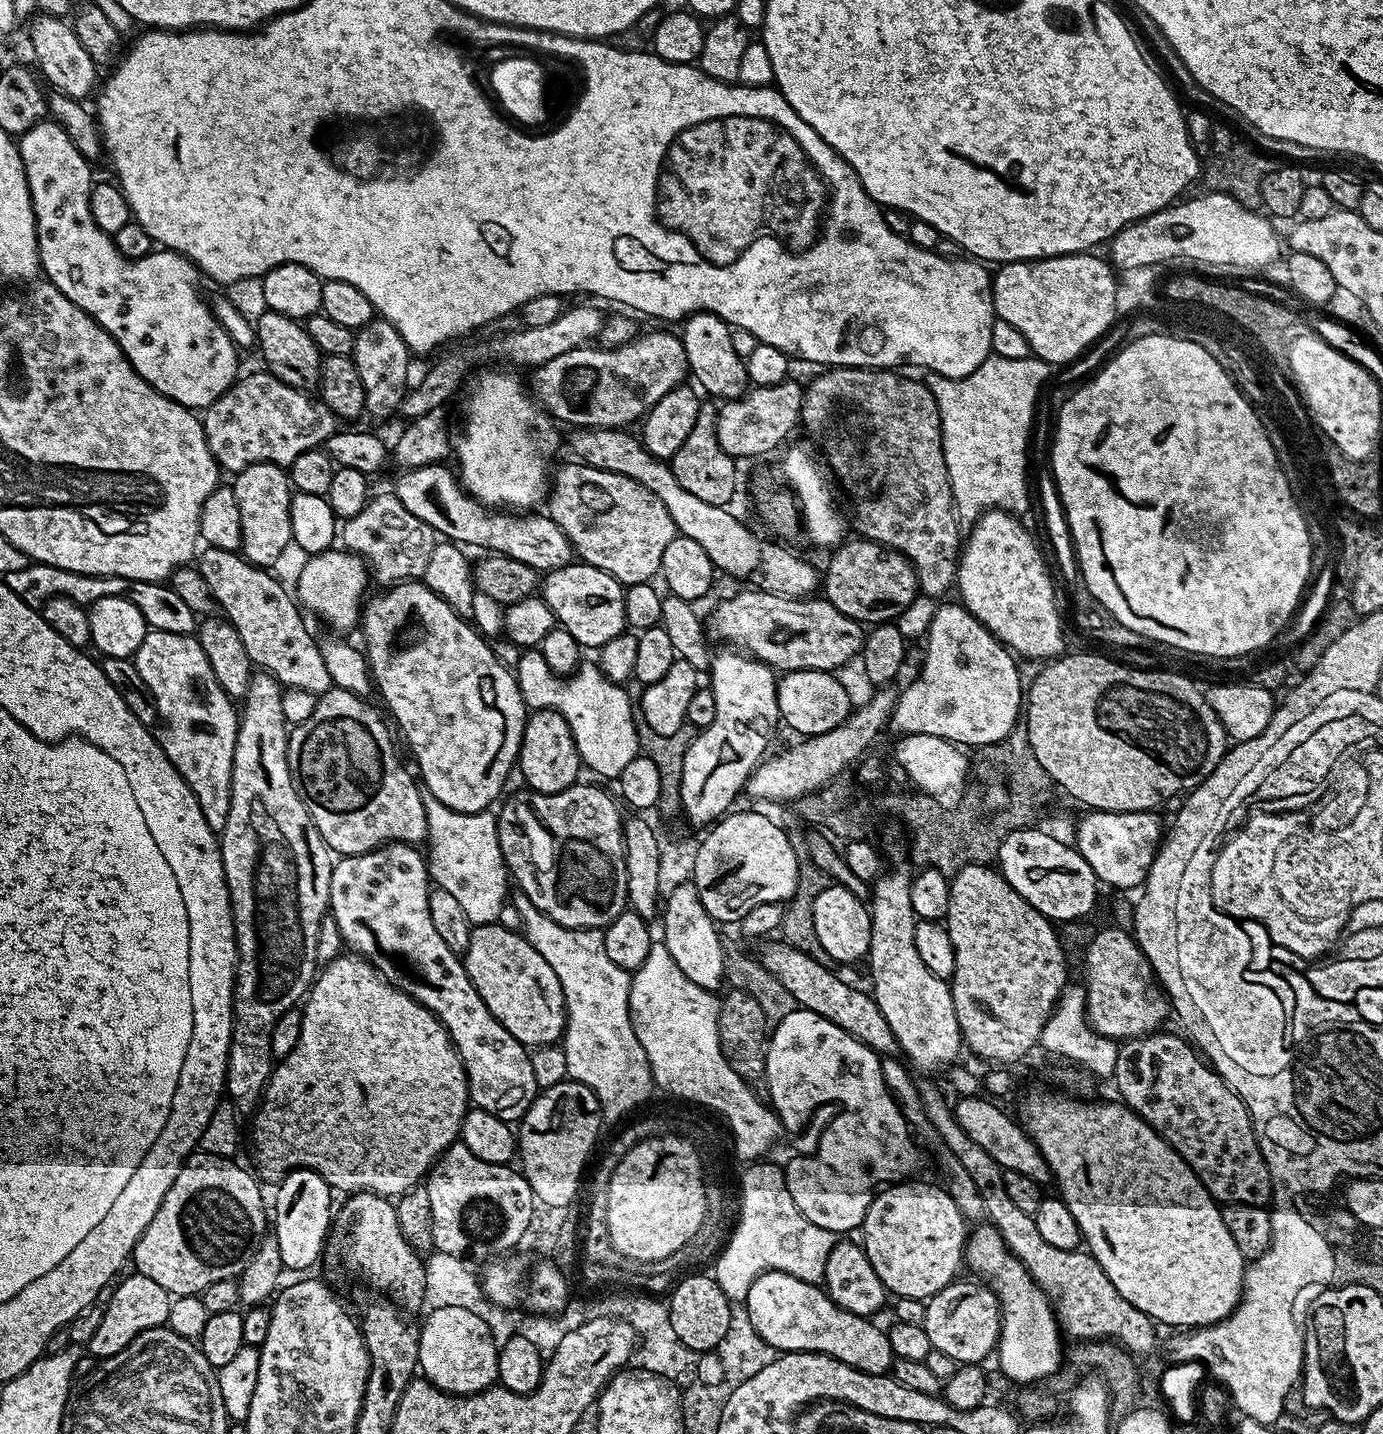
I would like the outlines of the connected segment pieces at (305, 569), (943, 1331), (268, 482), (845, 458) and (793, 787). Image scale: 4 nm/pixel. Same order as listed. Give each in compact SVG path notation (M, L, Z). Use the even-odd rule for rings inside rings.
M347 550L336 551L309 555L305 559L308 561L300 568L300 577L296 580L296 588L294 587L295 599L305 609L308 607L314 615L320 616L322 623L329 624L333 633L348 632L359 625L362 605L369 591L368 584L370 585L370 568L365 559Z
M963 1278L946 1285L925 1303L926 1318L923 1326L933 1348L950 1354L957 1365L980 1364L988 1355L997 1351L1000 1342L1000 1300L984 1282L971 1284Z
M258 463L235 473L233 480L236 481L231 481L230 486L234 490L234 498L238 498L242 518L240 552L255 568L271 569L271 564L278 563L292 544L290 502L294 489L289 473L276 464Z
M829 367L821 376L813 378L804 388L804 405L800 411L802 428L805 428L810 435L822 443L828 444L828 460L832 463L832 468L836 471L838 479L844 483L846 491L852 495L852 516L851 523L856 523L856 528L861 537L866 540L873 540L876 544L885 544L887 548L893 548L900 552L912 563L912 568L916 572L916 582L919 591L923 595L933 598L944 598L949 591L953 591L956 583L956 570L960 562L962 551L962 532L960 536L961 521L956 514L956 504L952 501L952 487L950 478L946 470L944 461L944 451L940 443L940 407L936 404L934 394L928 388L927 383L919 384L916 380L907 380L904 376L899 376L896 370L869 370L867 368L834 368Z
M880 686L875 689L869 704L857 707L848 713L844 723L834 726L821 736L809 736L801 739L801 744L780 752L777 756L769 755L767 759L756 765L746 785L747 795L756 800L785 800L791 802L816 792L844 768L853 767L867 753L867 748L880 736L880 731L889 727L889 720L895 710L897 689L892 686Z

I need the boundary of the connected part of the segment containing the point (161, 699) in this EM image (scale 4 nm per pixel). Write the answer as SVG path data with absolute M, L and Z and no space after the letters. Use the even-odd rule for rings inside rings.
M149 630L142 646L138 646L134 663L156 703L158 724L159 727L164 727L158 732L158 739L166 758L170 758L178 774L182 774L182 778L190 786L194 798L198 798L198 806L202 806L202 814L206 814L206 822L212 831L223 833L226 818L230 814L232 797L232 763L238 727L237 705L226 694L226 690L218 686L218 678L214 678L214 670L210 670L210 662L206 662L206 654L202 654L202 646L195 635L183 636Z

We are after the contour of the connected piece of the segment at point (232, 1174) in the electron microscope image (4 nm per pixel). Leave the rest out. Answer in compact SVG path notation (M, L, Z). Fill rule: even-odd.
M195 1151L184 1162L184 1168L178 1174L178 1178L174 1178L174 1186L170 1186L170 1190L166 1190L166 1198L162 1198L162 1206L158 1206L156 1212L151 1213L147 1217L147 1226L144 1232L140 1233L138 1242L134 1246L132 1255L130 1257L131 1263L136 1263L135 1271L139 1275L151 1278L154 1282L158 1282L158 1286L162 1286L162 1290L166 1290L168 1295L175 1298L177 1296L199 1296L200 1293L206 1290L206 1286L210 1286L210 1282L222 1282L223 1280L236 1280L241 1274L242 1270L246 1270L250 1258L254 1258L254 1250L258 1250L258 1246L263 1242L266 1229L269 1227L270 1220L264 1217L264 1196L260 1193L262 1184L259 1179L249 1169L248 1172L244 1168L239 1168L236 1165L235 1159L227 1156L215 1156L214 1154L206 1154L202 1151Z

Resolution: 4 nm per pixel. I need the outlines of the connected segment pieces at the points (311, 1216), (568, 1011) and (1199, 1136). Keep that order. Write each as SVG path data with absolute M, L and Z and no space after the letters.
M295 1167L284 1176L275 1192L274 1235L278 1250L282 1250L282 1262L285 1269L292 1271L293 1268L294 1271L300 1272L296 1274L307 1273L304 1271L315 1266L316 1259L322 1256L326 1248L328 1230L332 1226L334 1215L334 1190L325 1182L324 1177L314 1170Z
M515 891L512 896L512 906L519 912L521 919L522 932L526 940L541 954L542 958L549 963L550 968L557 974L559 985L562 986L564 1005L565 1005L565 1027L562 1037L562 1047L566 1056L567 1077L574 1082L582 1083L590 1087L596 1094L600 1108L602 1109L602 1117L605 1123L610 1124L620 1119L624 1114L646 1101L655 1091L655 1080L650 1070L649 1059L646 1058L646 1050L638 1041L638 1036L634 1033L633 1023L630 1022L629 1014L629 990L631 986L631 973L622 970L620 966L615 965L607 955L605 936L601 929L597 928L564 928L560 923L554 922L549 916L544 916L533 903L530 902L529 896L522 891Z
M1165 1030L1157 1031L1155 1034L1149 1034L1146 1036L1137 1036L1135 1040L1125 1040L1119 1045L1117 1050L1117 1068L1114 1075L1114 1083L1116 1082L1116 1088L1120 1091L1119 1099L1123 1103L1127 1104L1133 1112L1144 1119L1149 1126L1151 1126L1157 1134L1159 1134L1162 1139L1182 1159L1187 1162L1190 1166L1190 1170L1194 1170L1194 1174L1202 1182L1202 1186L1205 1190L1211 1194L1212 1199L1219 1202L1221 1205L1226 1204L1263 1204L1267 1205L1269 1203L1268 1199L1272 1196L1272 1188L1274 1189L1274 1181L1270 1170L1266 1166L1266 1162L1262 1158L1262 1150L1260 1149L1260 1143L1256 1137L1256 1131L1252 1125L1252 1116L1248 1112L1248 1107L1238 1097L1236 1093L1229 1088L1227 1082L1225 1082L1223 1076L1219 1076L1216 1073L1215 1068L1209 1066L1202 1059L1201 1053L1197 1051L1195 1047L1183 1035L1171 1036L1170 1033L1164 1032Z

